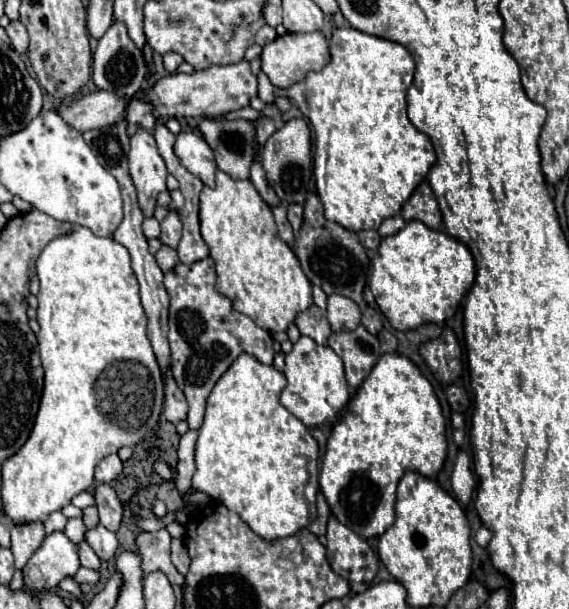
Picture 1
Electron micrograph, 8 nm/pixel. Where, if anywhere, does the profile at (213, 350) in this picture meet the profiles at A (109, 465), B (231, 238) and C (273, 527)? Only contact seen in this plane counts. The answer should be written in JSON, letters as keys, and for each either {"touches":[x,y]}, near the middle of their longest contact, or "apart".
{"A":"apart","B":{"touches":[231,300]},"C":{"touches":[223,373]}}

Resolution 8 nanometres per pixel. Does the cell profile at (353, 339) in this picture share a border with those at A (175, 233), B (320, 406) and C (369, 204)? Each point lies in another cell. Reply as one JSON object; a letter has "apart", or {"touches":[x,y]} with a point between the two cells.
{"A":"apart","B":{"touches":[343,366]},"C":"apart"}

